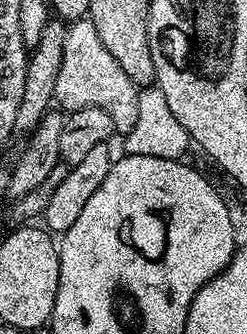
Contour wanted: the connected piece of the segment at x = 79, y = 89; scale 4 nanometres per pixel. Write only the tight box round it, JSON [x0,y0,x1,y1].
[55,18,138,135]

